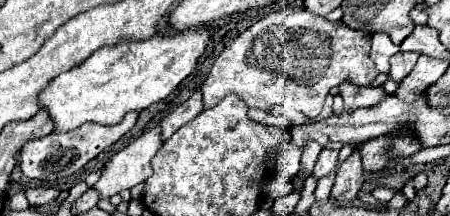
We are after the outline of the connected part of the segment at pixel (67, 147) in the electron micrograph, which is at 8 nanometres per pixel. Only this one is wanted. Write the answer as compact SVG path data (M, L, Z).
M130 113L116 125L86 123L68 133L52 133L38 141L30 141L20 151L20 169L26 179L38 179L38 181L56 181L56 179L70 177L76 171L80 171L88 161L98 157L104 149L114 145L120 137L124 137L136 125L136 119L138 113Z

